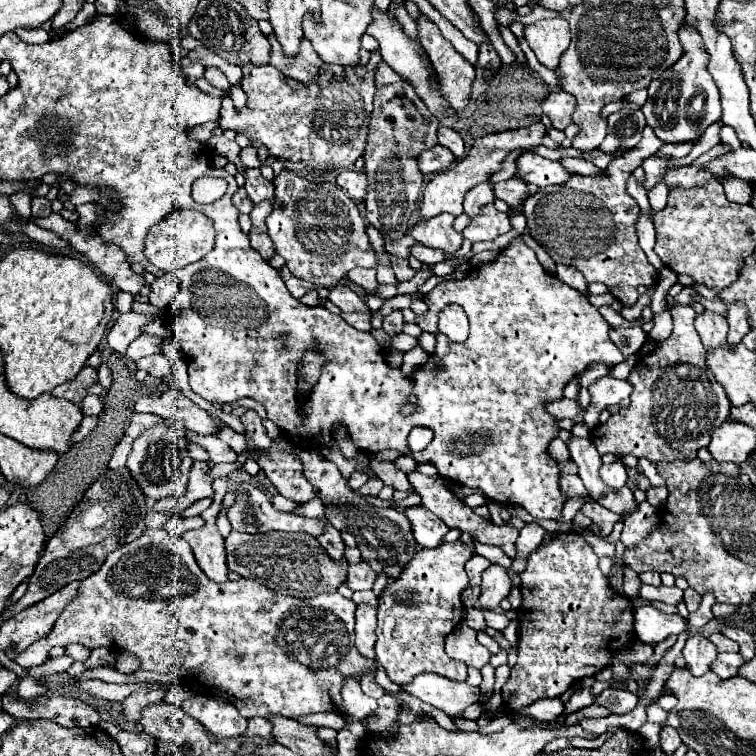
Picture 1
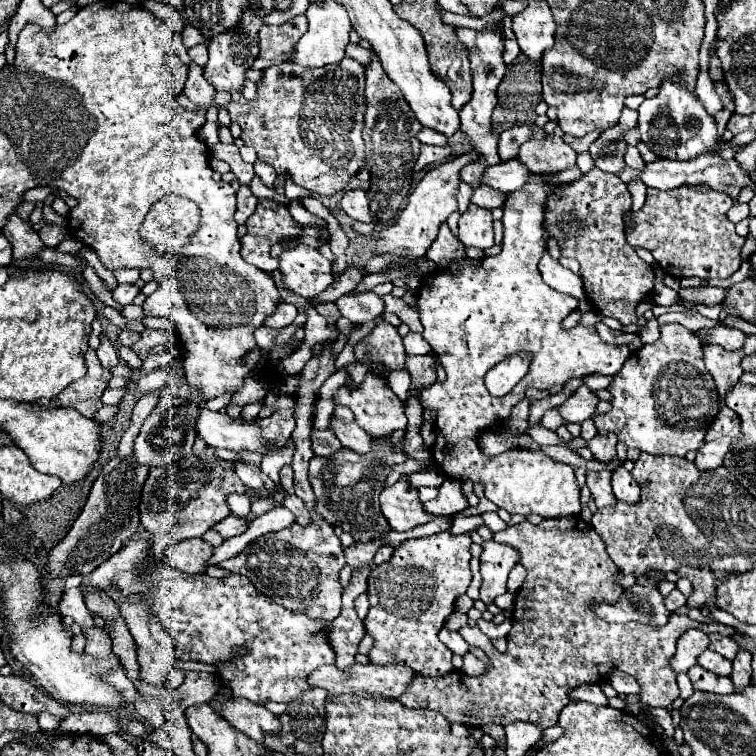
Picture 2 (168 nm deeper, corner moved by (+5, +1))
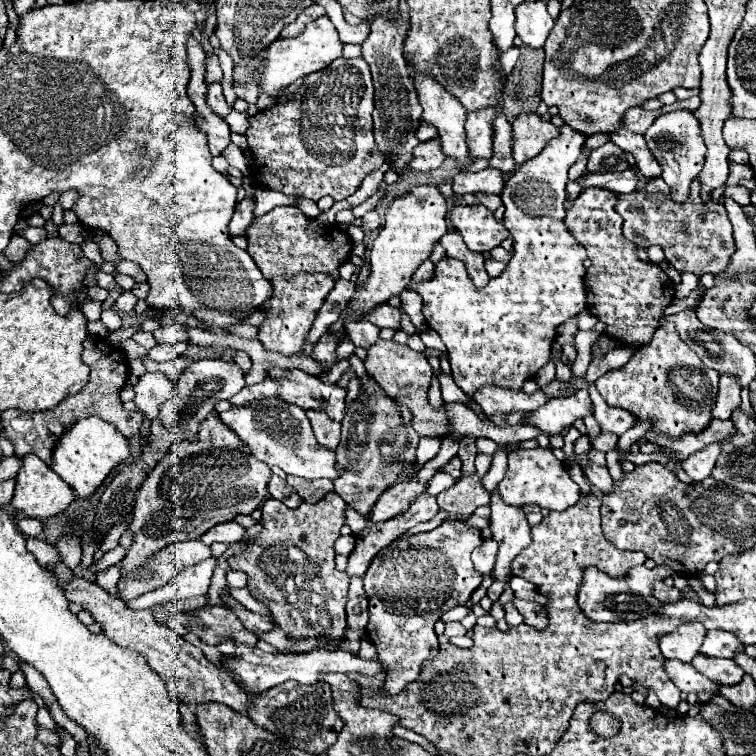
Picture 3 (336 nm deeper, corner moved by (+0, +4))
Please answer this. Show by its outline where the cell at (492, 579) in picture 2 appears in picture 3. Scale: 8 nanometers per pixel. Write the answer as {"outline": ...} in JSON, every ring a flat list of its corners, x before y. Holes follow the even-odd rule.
{"outline":[[496,490,492,492,490,506,492,506,490,530,492,530,492,538,500,544,500,550,494,566,496,580,488,588,486,596,492,602,496,602,504,590,506,580,512,576,510,572,512,560,532,542,532,536,530,536,530,526,526,522,526,512,522,508,512,508,510,504,504,504,504,500,500,500,500,492]]}

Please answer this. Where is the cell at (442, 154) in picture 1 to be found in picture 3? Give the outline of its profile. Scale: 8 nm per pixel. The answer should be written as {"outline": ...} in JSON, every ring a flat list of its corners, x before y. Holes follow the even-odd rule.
{"outline":[[438,138,428,140,428,142,420,142,412,154,414,154,414,158,410,162,410,168,418,170,418,172,436,170,444,162,444,154,440,152,440,140]]}

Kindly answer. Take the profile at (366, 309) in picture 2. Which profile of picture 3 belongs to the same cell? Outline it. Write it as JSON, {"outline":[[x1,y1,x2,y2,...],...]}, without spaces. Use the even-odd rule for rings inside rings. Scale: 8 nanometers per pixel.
{"outline":[[382,304,378,308,374,308,370,314,366,314,366,318,378,326,378,328,394,328,394,330,402,330,400,320,402,320,402,312,398,308,392,308,390,304]]}

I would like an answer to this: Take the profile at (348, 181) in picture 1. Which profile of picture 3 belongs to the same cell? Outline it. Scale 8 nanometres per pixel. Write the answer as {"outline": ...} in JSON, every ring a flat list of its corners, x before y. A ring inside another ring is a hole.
{"outline":[[368,212,368,214,362,216,362,230,366,234,376,232,378,228,380,228,380,216,378,216,378,212]]}

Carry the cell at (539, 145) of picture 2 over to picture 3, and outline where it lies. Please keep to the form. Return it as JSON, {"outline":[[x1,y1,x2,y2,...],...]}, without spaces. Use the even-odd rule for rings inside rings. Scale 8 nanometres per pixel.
{"outline":[[518,114,512,122,512,150,516,164,522,164,542,152,542,148,560,134,560,130,538,114]]}

